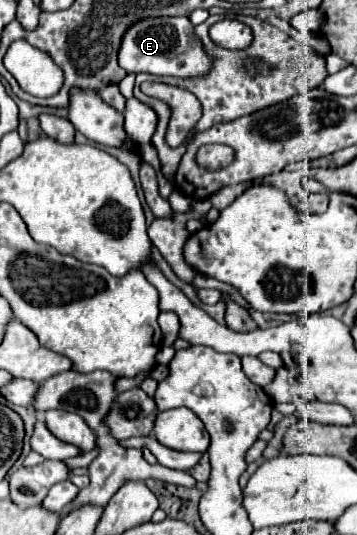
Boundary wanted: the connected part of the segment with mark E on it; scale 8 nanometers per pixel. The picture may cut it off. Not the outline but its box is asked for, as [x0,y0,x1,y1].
[119,17,209,77]

